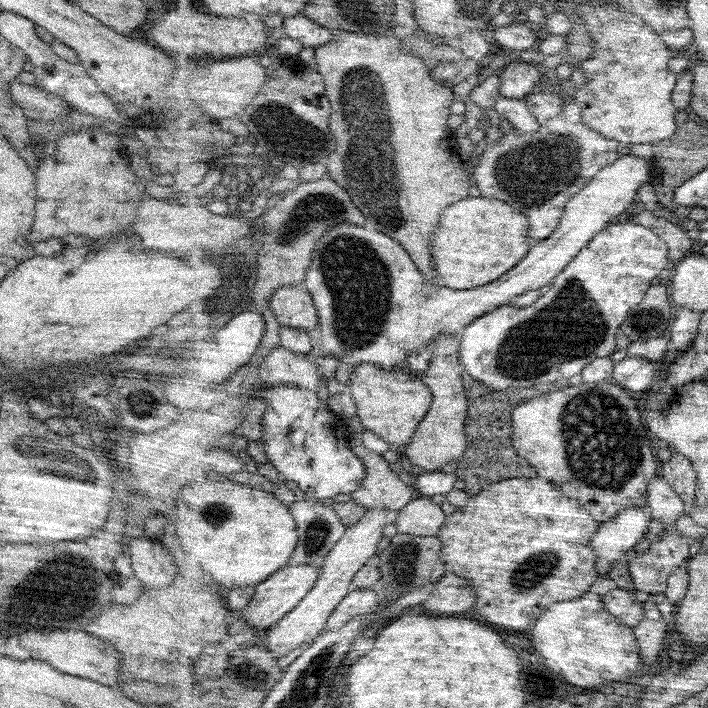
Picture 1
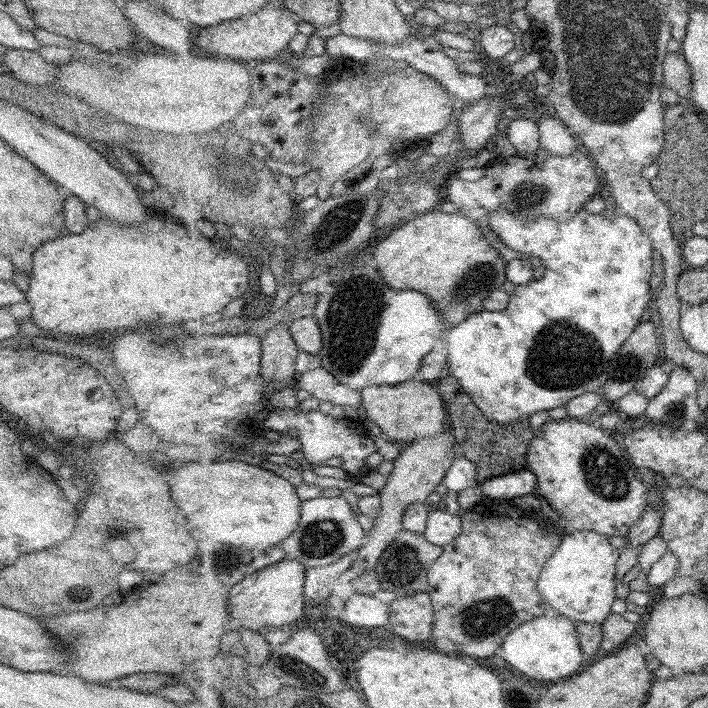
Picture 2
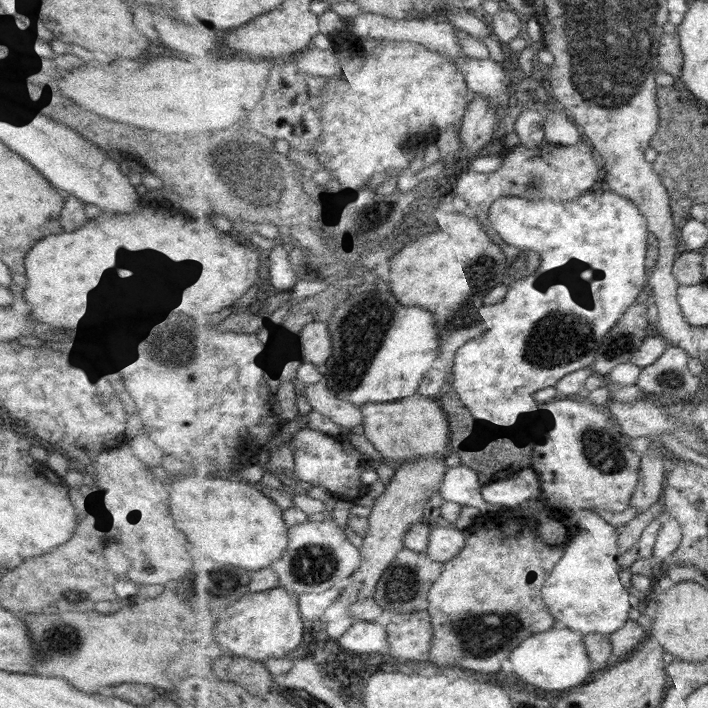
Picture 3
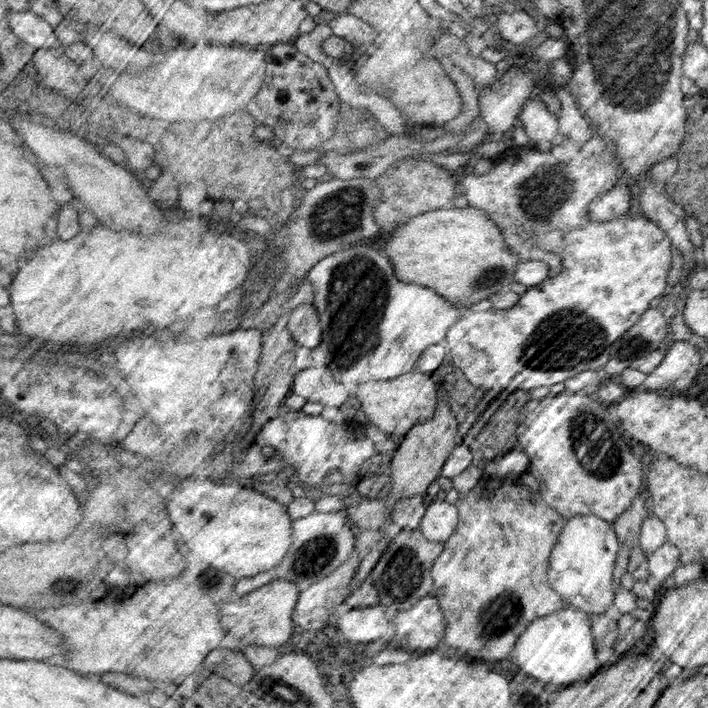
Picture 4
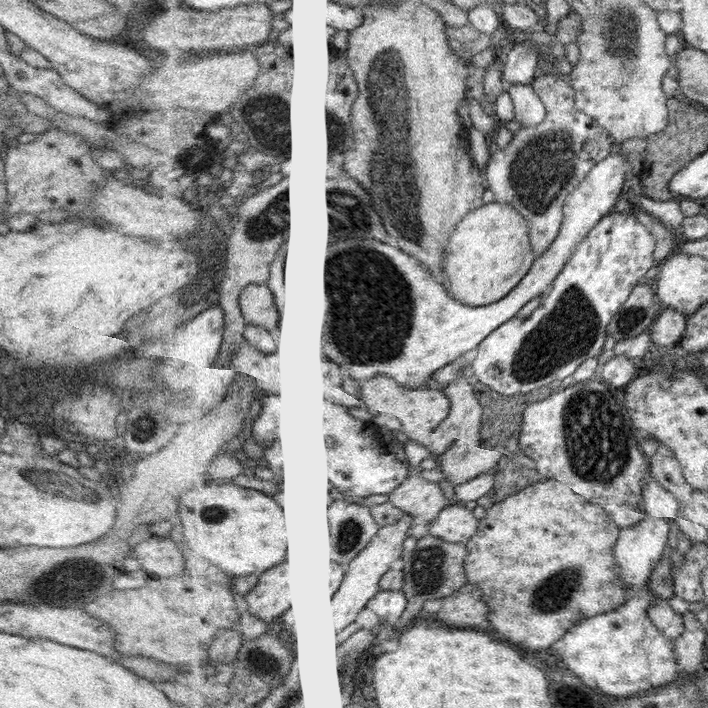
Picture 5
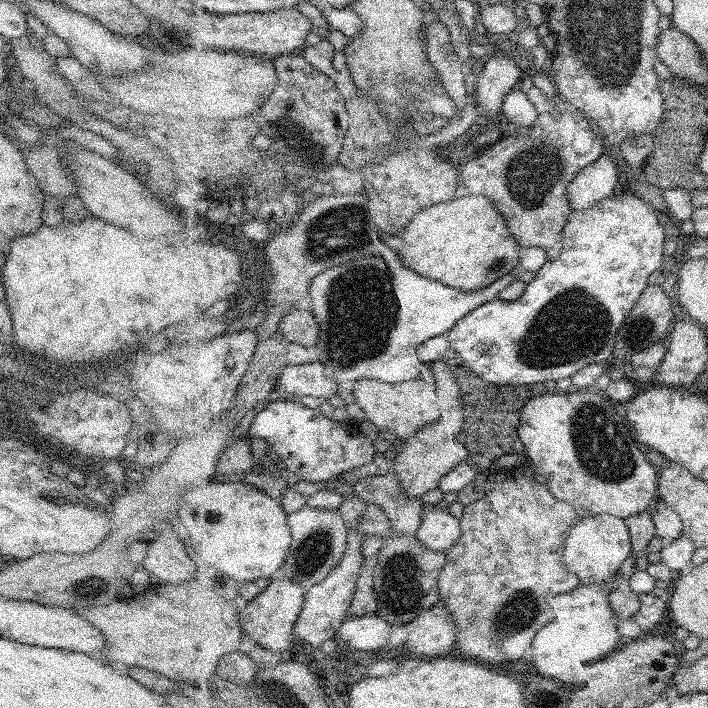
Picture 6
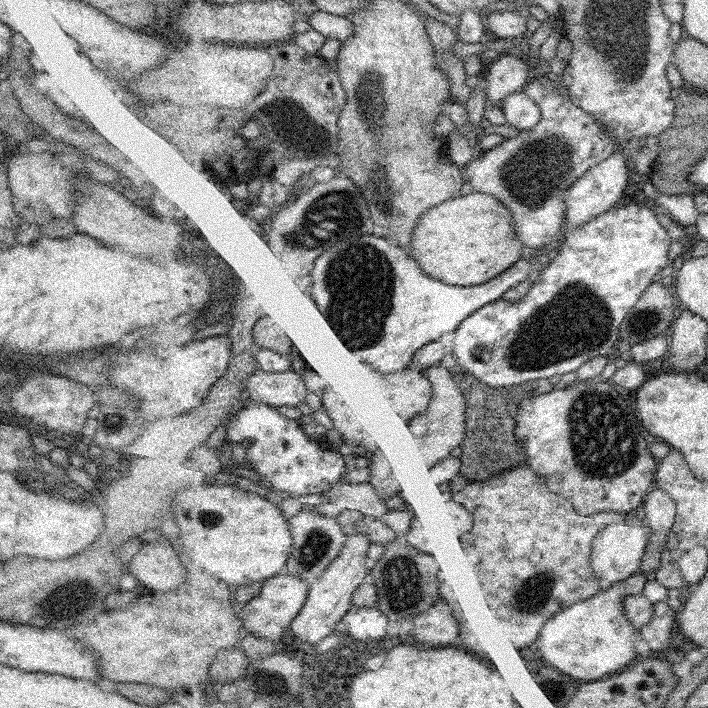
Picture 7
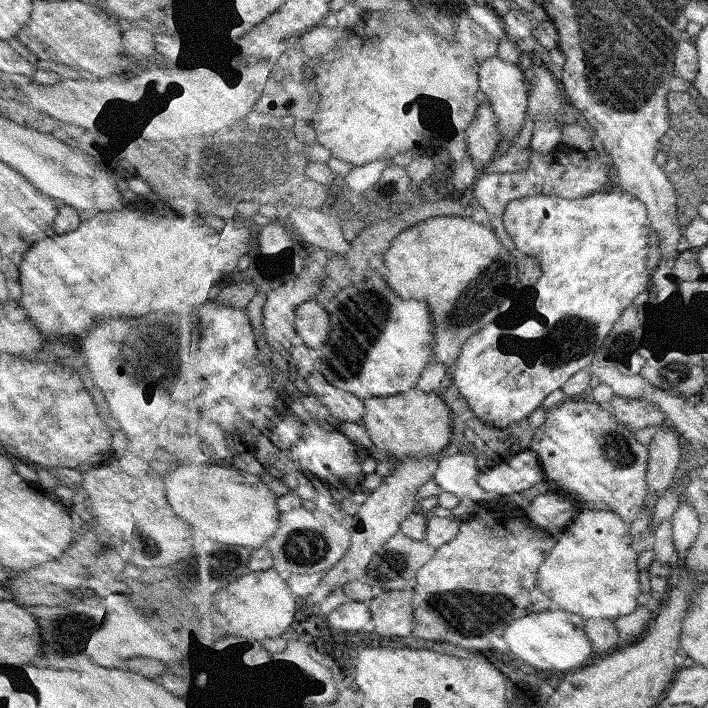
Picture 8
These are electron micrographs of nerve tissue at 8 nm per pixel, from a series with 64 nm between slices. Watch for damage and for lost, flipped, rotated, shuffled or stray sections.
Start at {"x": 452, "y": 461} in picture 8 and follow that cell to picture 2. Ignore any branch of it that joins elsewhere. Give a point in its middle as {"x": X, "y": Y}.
{"x": 464, "y": 474}

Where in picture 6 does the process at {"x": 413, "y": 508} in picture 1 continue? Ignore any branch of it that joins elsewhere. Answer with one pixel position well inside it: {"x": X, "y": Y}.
{"x": 440, "y": 531}

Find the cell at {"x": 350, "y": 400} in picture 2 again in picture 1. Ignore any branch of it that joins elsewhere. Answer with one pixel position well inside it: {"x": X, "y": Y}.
{"x": 282, "y": 368}

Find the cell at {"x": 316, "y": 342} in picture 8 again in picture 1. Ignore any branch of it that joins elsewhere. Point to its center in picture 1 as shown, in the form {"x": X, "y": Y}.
{"x": 295, "y": 307}

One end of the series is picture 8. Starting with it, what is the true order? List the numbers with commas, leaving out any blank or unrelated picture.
8, 3, 2, 4, 6, 7, 5, 1

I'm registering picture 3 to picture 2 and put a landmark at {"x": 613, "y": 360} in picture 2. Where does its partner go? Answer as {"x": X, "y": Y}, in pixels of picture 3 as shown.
{"x": 608, "y": 335}

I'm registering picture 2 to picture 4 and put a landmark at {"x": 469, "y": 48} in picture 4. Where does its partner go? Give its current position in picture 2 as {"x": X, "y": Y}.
{"x": 452, "y": 62}

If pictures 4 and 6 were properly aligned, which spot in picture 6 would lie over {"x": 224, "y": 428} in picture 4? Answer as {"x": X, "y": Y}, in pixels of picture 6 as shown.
{"x": 218, "y": 426}

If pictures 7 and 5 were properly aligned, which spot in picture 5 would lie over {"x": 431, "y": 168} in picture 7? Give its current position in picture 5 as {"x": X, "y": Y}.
{"x": 451, "y": 173}

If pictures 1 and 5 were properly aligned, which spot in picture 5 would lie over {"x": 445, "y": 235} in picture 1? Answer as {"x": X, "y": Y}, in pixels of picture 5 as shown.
{"x": 466, "y": 250}

